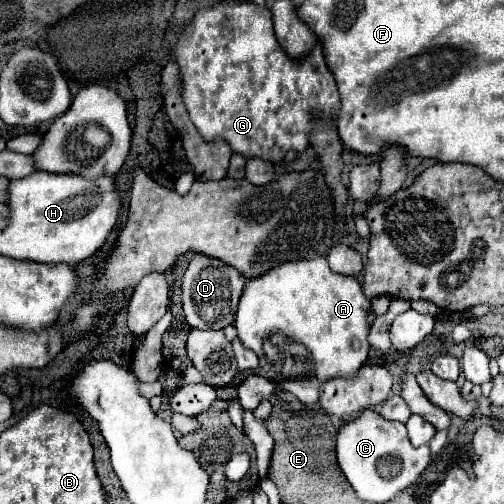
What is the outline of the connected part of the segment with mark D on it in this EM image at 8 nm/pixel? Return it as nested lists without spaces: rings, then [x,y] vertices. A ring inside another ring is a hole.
[[[196,253],[184,273],[182,279],[182,295],[184,295],[184,315],[190,327],[194,329],[212,329],[212,331],[220,331],[228,325],[234,323],[236,319],[236,307],[238,307],[238,299],[242,295],[246,277],[234,269],[232,265]]]

